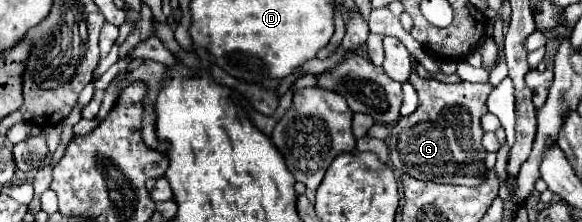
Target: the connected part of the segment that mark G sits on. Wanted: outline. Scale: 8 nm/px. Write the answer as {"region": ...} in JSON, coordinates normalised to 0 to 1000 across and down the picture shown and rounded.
{"region":[[[710,275],[704,374],[711,383],[718,419],[718,491],[701,518],[687,527],[680,563],[670,590],[670,725],[677,761],[701,779],[711,806],[732,806],[746,824],[780,824],[780,833],[821,833],[832,806],[835,752],[832,752],[832,707],[835,680],[825,644],[828,626],[828,572],[825,572],[825,527],[835,509],[835,437],[845,410],[842,374],[787,374],[787,383],[766,383],[753,374],[749,356],[725,356],[715,338],[711,306],[716,288]]]}

